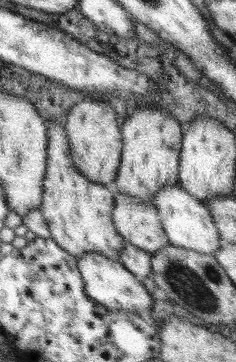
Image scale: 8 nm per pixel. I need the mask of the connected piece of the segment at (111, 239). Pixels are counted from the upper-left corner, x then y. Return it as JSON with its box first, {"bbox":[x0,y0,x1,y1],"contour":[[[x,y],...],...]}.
{"bbox":[40,124,125,260],"contour":[[[47,124],[47,166],[43,181],[40,211],[48,224],[51,238],[70,255],[95,251],[108,259],[118,260],[125,239],[117,232],[112,219],[115,195],[112,189],[84,177],[71,158],[71,147],[63,124]]]}

